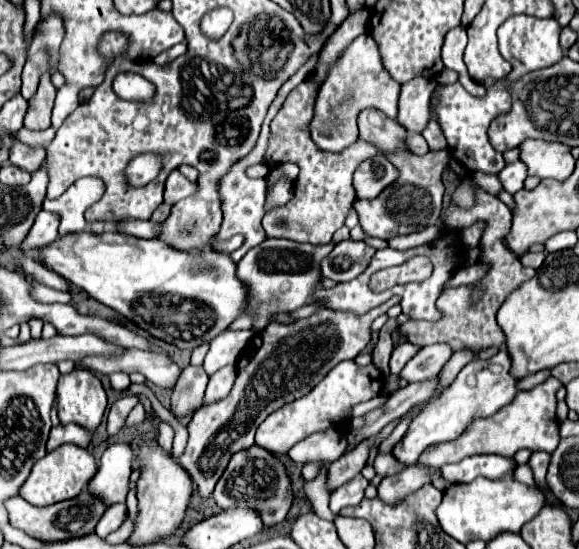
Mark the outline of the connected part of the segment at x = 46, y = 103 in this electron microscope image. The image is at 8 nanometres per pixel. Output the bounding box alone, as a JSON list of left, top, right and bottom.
[25,72,57,130]

